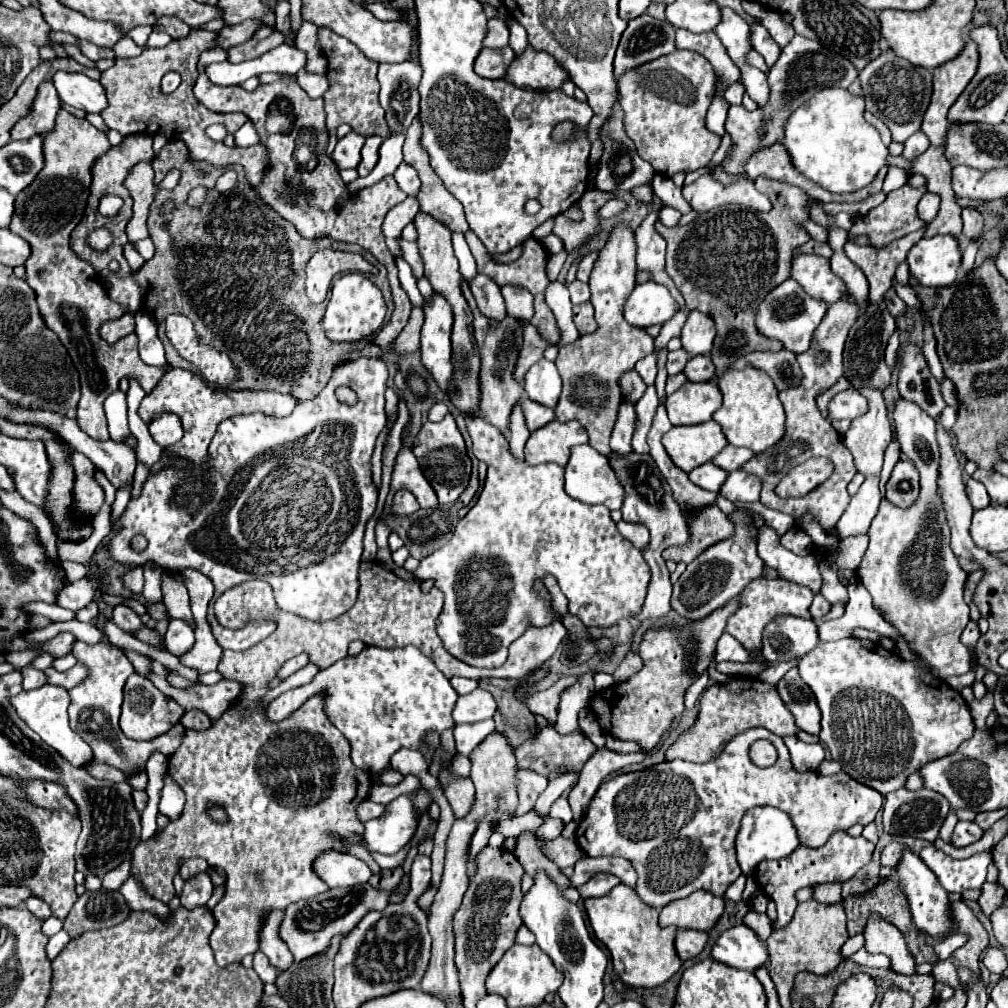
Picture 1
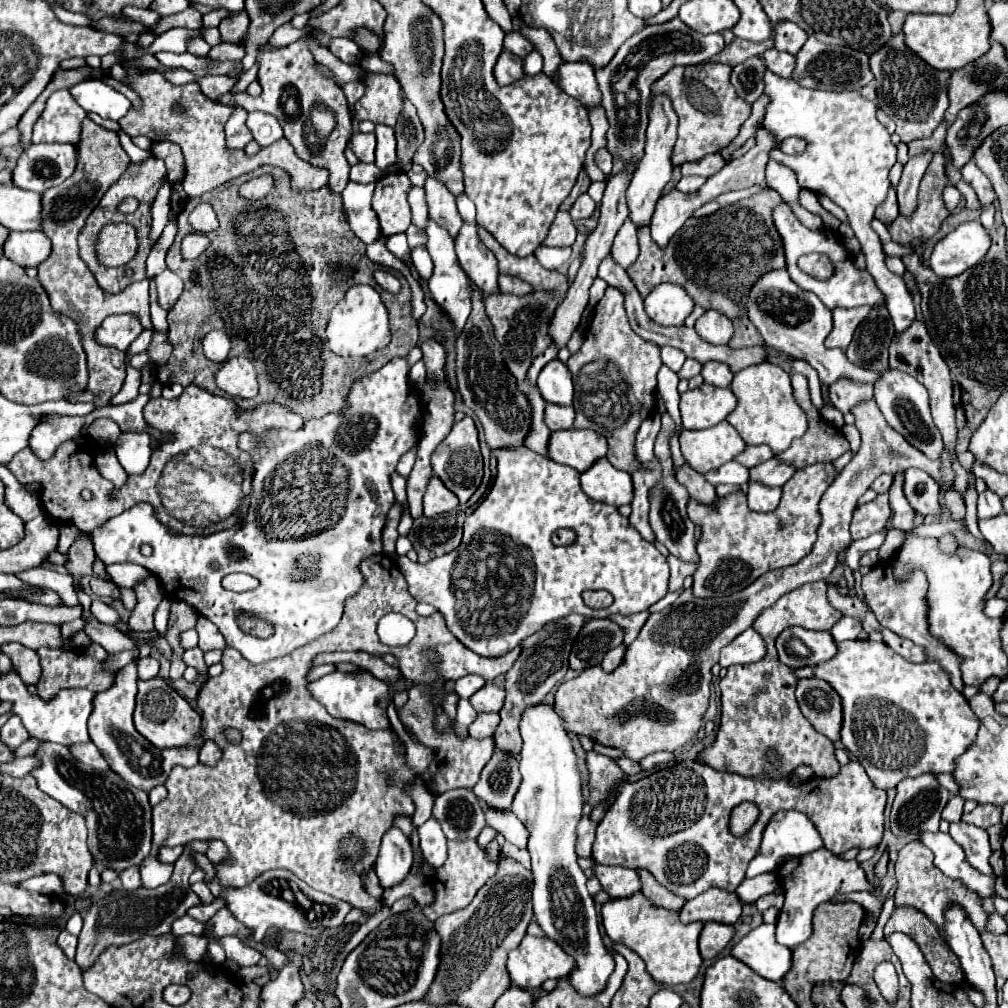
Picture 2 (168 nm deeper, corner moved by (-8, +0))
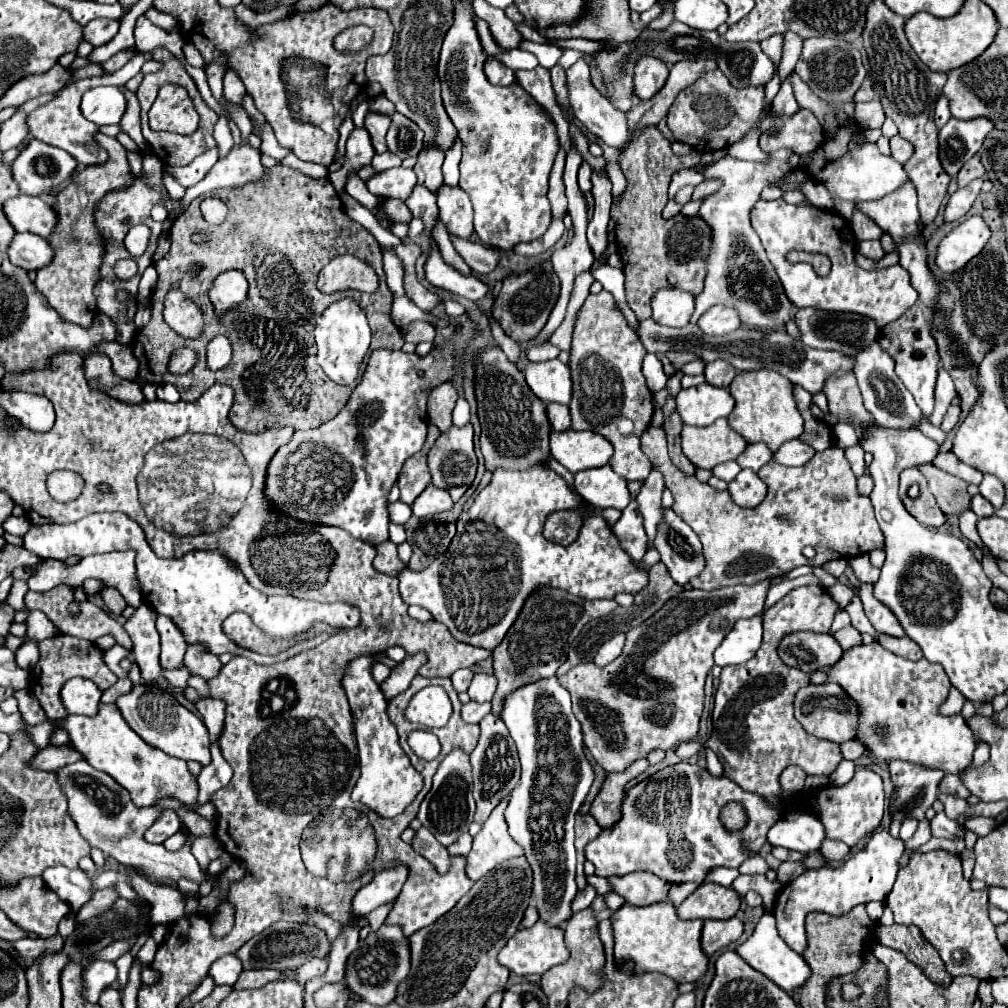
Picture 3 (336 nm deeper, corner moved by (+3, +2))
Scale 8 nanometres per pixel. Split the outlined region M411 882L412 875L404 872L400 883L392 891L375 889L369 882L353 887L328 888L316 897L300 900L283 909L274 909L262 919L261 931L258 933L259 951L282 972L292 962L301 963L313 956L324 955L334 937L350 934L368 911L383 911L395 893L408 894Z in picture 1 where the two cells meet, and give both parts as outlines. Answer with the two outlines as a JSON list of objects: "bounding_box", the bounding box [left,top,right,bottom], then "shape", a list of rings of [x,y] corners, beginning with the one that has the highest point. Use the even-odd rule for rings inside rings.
[{"bounding_box":[279,872,412,963],"shape":[[[404,872],[400,883],[392,891],[375,889],[369,882],[353,887],[328,888],[321,895],[285,907],[285,916],[279,924],[279,935],[290,948],[294,962],[301,963],[313,956],[324,955],[329,950],[334,937],[350,934],[368,911],[383,911],[389,906],[390,897],[395,893],[408,894],[411,882],[412,875],[409,876]]]},{"bounding_box":[258,908,294,970],"shape":[[[285,908],[274,909],[262,919],[261,931],[258,933],[259,951],[262,951],[271,965],[282,970],[288,969],[294,962],[287,943],[279,935],[279,924],[285,916]]]}]

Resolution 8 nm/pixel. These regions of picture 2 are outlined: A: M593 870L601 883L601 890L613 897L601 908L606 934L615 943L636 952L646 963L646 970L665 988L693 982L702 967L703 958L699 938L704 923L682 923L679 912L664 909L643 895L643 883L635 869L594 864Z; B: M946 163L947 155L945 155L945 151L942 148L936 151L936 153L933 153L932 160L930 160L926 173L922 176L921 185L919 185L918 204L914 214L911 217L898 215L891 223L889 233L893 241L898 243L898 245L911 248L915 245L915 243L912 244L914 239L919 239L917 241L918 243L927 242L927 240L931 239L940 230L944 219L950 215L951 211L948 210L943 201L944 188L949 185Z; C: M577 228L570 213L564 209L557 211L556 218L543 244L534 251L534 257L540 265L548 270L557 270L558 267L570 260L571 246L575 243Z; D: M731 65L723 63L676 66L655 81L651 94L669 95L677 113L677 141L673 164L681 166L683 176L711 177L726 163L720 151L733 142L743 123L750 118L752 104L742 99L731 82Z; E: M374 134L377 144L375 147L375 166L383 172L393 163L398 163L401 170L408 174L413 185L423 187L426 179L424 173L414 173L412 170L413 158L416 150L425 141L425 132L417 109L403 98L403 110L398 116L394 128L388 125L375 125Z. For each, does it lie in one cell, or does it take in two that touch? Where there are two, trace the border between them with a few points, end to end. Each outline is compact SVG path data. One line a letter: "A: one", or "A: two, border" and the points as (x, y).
A: two, border (642, 892), (636, 891), (629, 896), (613, 899)
B: one
C: two, border (543, 244), (547, 246), (570, 246)
D: two, border (719, 152), (711, 152), (697, 160), (687, 161), (681, 166)
E: two, border (393, 128), (396, 142), (396, 160), (398, 162)

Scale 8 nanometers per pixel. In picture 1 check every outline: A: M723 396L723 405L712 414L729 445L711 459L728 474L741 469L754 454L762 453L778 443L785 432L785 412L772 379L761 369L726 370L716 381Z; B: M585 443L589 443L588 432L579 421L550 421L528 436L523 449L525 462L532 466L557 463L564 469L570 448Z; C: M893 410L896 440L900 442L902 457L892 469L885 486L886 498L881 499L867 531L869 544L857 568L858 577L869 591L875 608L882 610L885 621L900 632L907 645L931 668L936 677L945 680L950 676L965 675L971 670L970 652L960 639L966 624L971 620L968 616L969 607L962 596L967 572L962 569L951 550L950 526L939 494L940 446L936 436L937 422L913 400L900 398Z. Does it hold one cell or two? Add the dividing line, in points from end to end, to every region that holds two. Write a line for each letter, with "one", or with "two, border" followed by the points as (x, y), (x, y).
A: two, border (729, 445), (750, 448), (755, 453)
B: one
C: two, border (902, 457), (904, 456), (918, 473), (917, 496), (910, 506), (904, 507), (884, 498)

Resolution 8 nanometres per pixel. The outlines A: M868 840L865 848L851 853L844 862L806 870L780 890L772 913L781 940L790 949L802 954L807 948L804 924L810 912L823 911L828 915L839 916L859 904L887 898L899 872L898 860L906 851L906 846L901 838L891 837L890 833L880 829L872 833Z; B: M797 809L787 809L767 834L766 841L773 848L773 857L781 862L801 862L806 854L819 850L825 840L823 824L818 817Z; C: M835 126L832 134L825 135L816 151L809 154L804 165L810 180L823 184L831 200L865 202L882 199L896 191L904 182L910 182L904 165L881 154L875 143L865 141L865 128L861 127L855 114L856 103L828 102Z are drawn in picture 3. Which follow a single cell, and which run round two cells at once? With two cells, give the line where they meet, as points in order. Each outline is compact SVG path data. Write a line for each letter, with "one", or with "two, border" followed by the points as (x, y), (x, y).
A: one
B: two, border (772, 847), (782, 846), (799, 850), (805, 854)
C: one

